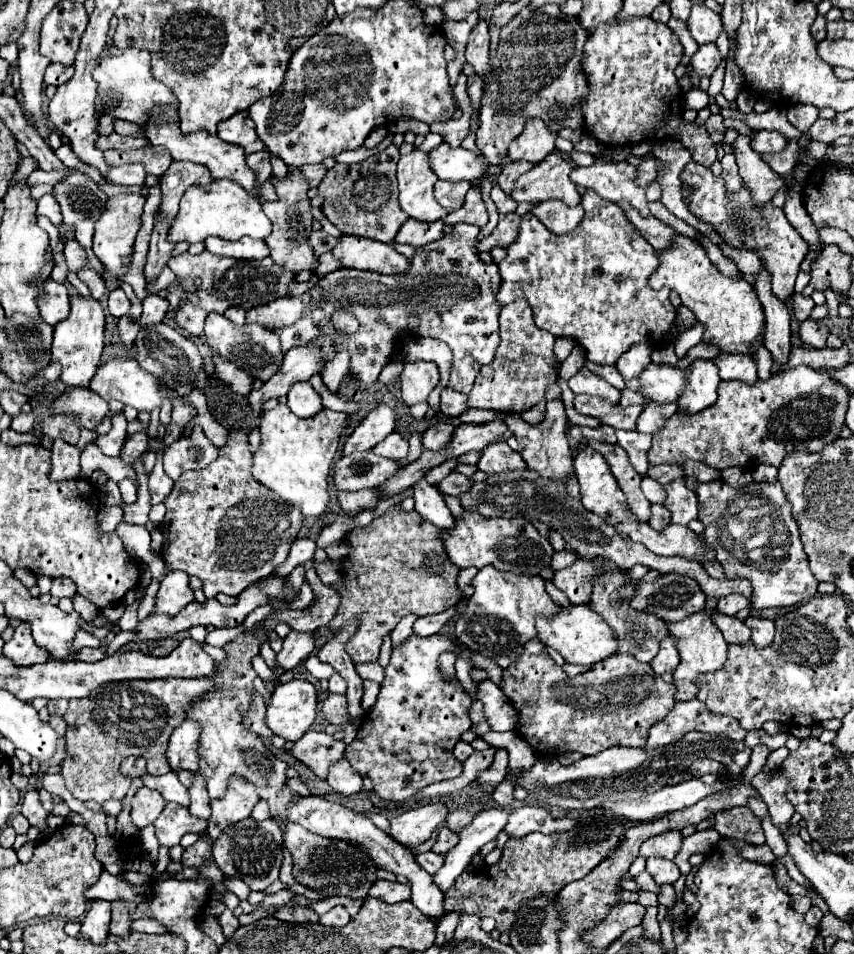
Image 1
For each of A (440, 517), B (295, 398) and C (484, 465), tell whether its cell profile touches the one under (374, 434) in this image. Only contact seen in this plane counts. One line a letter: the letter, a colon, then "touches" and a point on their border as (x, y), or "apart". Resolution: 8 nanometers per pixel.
A: apart
B: apart
C: apart

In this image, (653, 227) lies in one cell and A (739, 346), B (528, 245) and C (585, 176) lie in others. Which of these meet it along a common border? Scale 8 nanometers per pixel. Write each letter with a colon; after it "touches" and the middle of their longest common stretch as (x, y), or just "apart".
A: touches (668, 248)
B: touches (635, 228)
C: touches (633, 208)

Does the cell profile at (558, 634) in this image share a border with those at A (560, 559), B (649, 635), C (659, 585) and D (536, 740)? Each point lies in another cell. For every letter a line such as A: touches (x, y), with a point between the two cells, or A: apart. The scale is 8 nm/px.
A: apart
B: touches (607, 624)
C: apart
D: touches (602, 660)

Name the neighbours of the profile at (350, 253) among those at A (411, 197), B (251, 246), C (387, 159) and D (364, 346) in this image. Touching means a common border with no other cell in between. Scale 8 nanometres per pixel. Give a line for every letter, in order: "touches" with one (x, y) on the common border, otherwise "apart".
A: apart
B: apart
C: touches (368, 238)
D: touches (395, 274)

